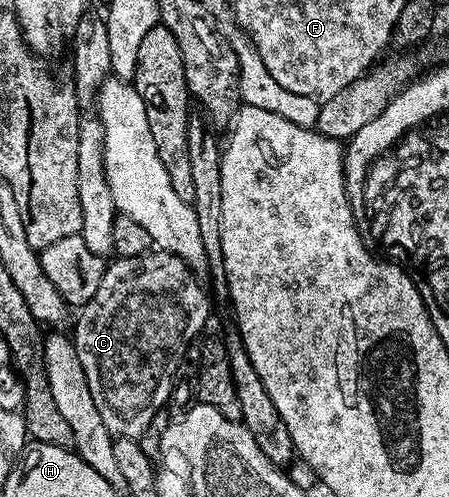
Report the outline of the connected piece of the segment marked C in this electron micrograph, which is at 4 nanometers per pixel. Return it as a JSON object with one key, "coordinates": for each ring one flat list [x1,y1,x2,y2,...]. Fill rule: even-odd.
{"coordinates":[[151,251,141,257,118,257,106,266,100,287,77,314,72,340,80,366,88,381,92,400,110,434,115,438,141,438,154,416,167,408,178,364,187,356,186,348,210,317,210,301,193,269,177,255]]}

